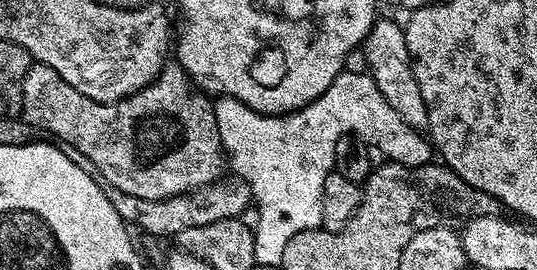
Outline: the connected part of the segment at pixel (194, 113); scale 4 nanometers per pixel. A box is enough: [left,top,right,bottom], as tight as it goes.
[22,61,226,199]

